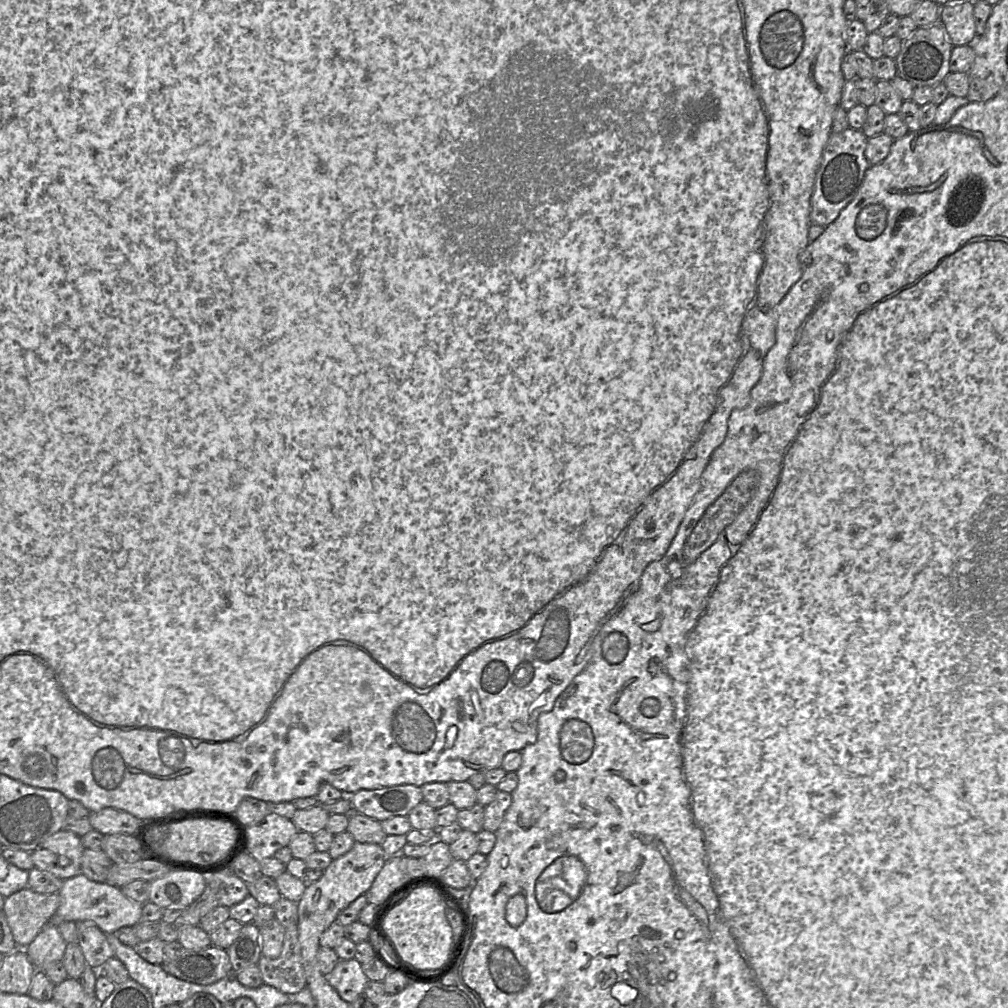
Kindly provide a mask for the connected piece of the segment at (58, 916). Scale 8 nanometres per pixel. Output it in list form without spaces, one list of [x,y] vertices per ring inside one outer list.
[[[82,873],[74,877],[68,878],[67,880],[64,880],[63,886],[58,892],[58,894],[60,896],[60,905],[55,912],[53,918],[48,923],[57,925],[57,927],[58,924],[63,921],[92,921],[101,931],[109,935],[114,934],[118,929],[122,927],[134,927],[140,922],[141,919],[143,904],[125,896],[122,893],[121,888],[109,885],[107,883],[100,883],[90,880]]]

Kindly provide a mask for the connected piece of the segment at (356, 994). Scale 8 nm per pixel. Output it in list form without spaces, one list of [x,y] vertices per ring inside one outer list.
[[[355,958],[340,960],[334,970],[324,976],[341,999],[347,1003],[353,1003],[363,996],[364,988],[369,981],[361,964]]]

